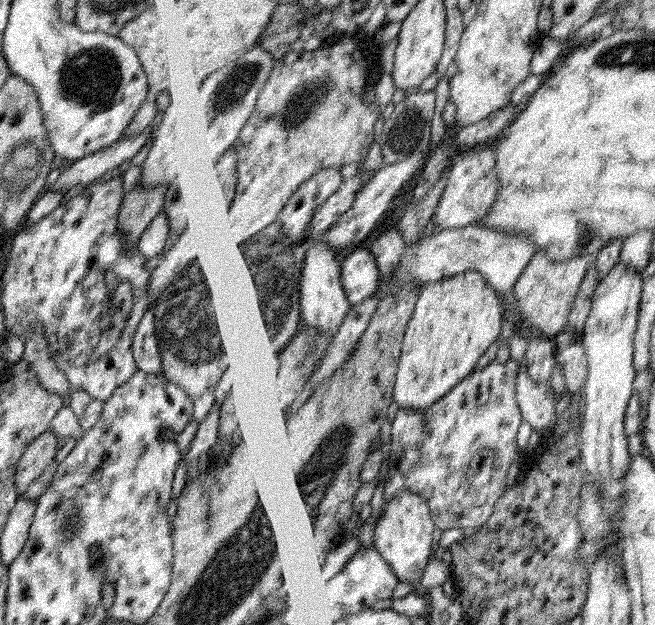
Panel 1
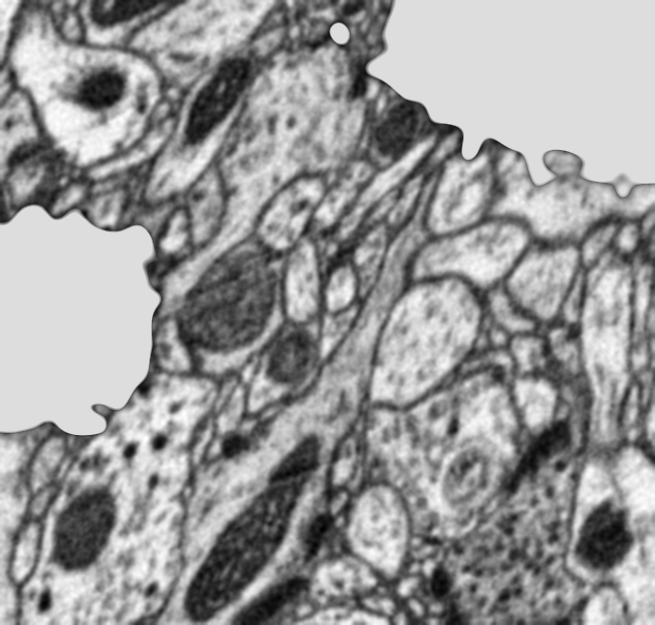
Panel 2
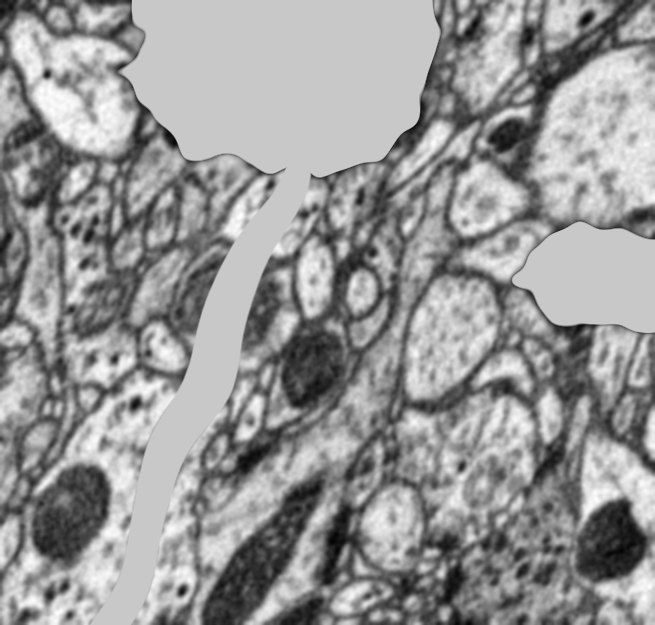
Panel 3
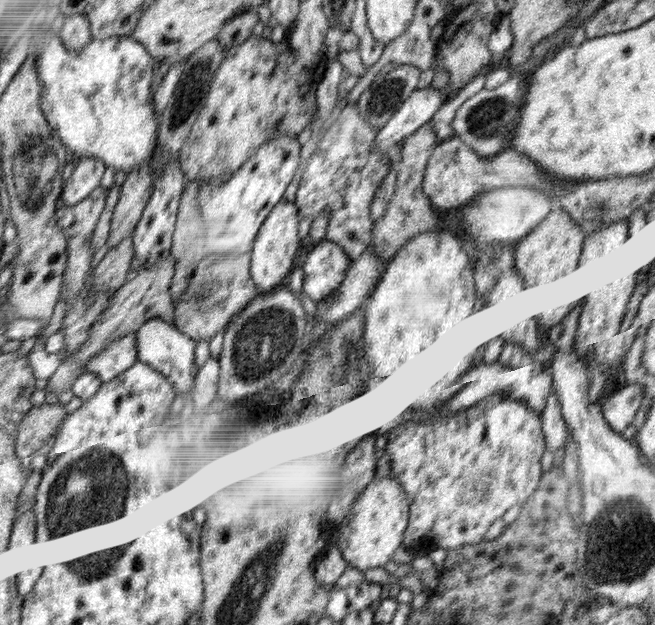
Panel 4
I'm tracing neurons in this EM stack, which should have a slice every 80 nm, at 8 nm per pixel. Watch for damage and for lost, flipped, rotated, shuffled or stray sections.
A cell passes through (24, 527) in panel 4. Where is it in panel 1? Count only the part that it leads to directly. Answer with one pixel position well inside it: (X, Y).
(15, 535)

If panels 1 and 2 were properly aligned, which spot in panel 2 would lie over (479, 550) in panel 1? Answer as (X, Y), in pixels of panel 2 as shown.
(468, 558)

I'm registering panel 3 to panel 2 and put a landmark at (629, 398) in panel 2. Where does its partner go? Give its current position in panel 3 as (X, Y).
(628, 408)

